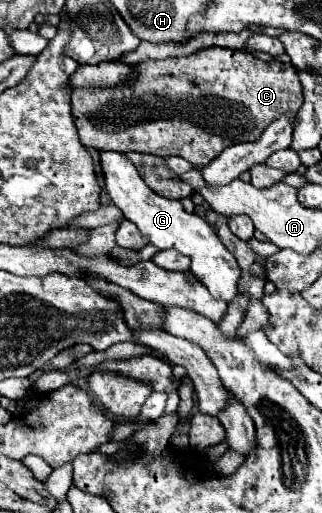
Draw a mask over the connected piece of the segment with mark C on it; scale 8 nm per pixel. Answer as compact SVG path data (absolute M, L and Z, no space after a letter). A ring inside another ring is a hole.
M203 48L197 50L189 56L179 56L179 58L165 58L165 60L145 60L141 64L137 64L137 82L133 84L125 84L119 88L105 88L105 90L95 90L95 88L79 88L71 94L71 114L73 114L73 122L79 134L79 140L85 148L95 148L95 150L113 150L113 152L141 152L141 154L153 154L153 156L181 156L185 160L189 160L193 166L203 168L207 166L211 160L215 160L227 146L233 144L241 144L241 142L253 142L261 136L261 132L273 122L277 120L277 116L283 116L285 112L289 112L289 116L293 116L293 124L297 122L297 110L303 104L303 88L297 76L297 70L293 68L293 64L283 64L283 62L263 62L247 52L241 50L231 50L231 48Z

